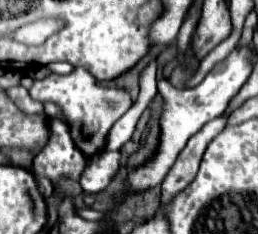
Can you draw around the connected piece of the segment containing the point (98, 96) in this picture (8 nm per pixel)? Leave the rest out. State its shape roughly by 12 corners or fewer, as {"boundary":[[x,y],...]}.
{"boundary":[[86,69],[34,81],[30,95],[54,101],[74,145],[104,149],[110,127],[132,105]]}

